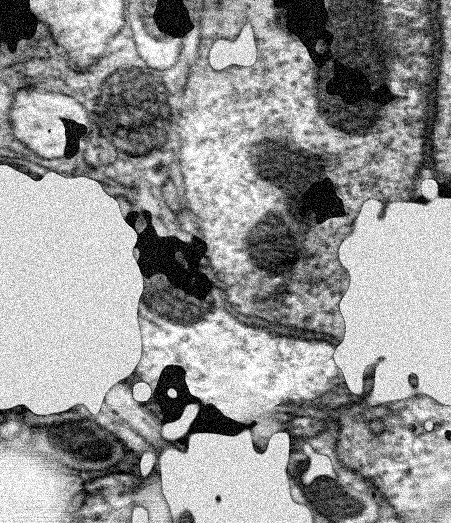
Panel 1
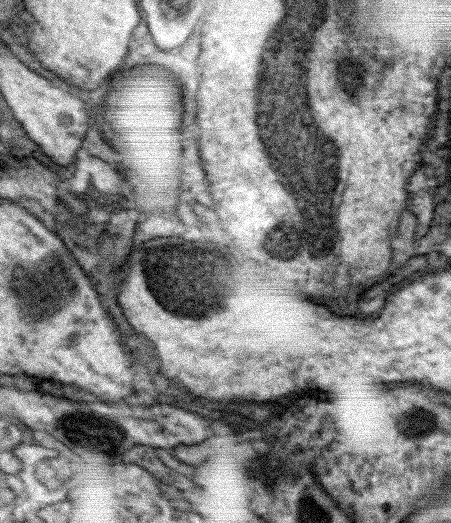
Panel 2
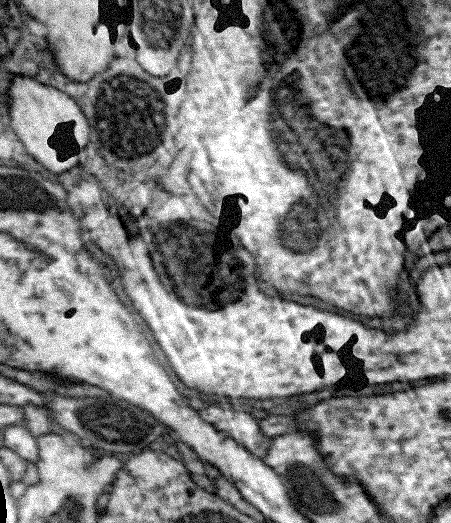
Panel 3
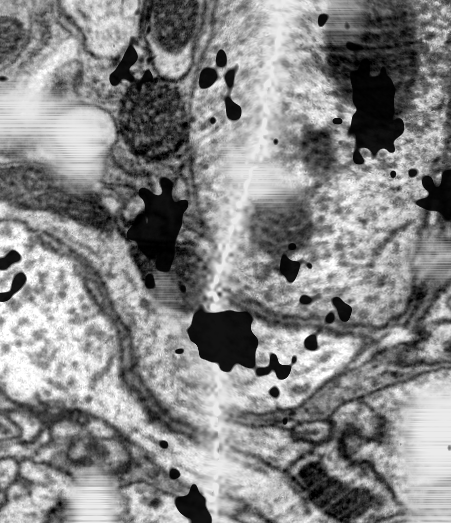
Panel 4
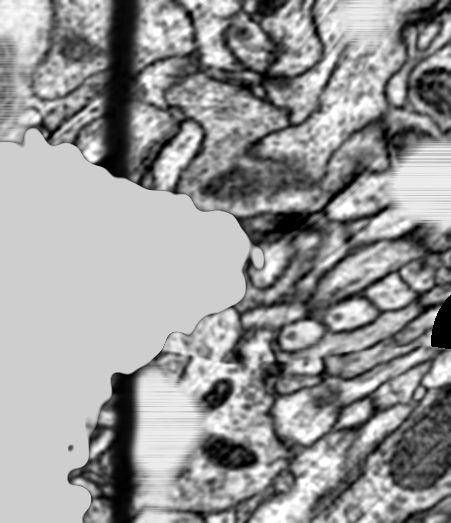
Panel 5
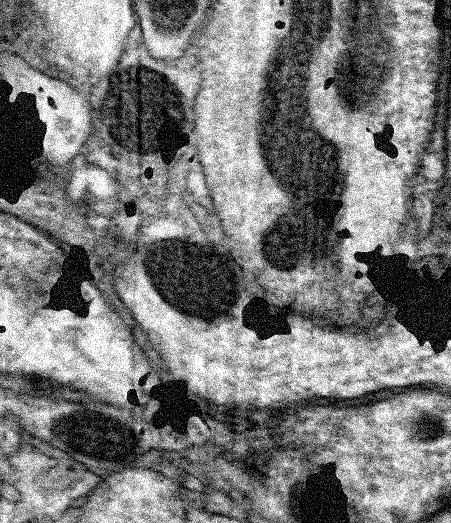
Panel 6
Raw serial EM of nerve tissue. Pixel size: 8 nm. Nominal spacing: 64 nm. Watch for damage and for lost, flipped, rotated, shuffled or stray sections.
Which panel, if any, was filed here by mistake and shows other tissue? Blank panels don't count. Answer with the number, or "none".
5

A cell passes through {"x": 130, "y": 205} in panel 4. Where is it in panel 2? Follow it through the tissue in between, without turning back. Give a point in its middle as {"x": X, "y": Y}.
{"x": 123, "y": 231}

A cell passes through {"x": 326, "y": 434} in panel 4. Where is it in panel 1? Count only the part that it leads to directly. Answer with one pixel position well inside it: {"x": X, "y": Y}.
{"x": 301, "y": 427}

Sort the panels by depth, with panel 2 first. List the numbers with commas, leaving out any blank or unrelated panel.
2, 6, 3, 1, 4

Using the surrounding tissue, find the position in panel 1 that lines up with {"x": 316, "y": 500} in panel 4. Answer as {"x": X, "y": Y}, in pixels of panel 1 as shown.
{"x": 313, "y": 498}

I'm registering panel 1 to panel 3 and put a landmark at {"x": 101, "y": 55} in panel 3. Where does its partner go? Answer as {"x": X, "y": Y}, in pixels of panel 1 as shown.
{"x": 102, "y": 52}

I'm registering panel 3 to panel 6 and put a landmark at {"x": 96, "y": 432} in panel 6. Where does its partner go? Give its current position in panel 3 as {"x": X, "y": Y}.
{"x": 115, "y": 421}

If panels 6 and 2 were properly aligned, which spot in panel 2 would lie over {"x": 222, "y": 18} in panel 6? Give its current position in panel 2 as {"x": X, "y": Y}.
{"x": 223, "y": 5}

